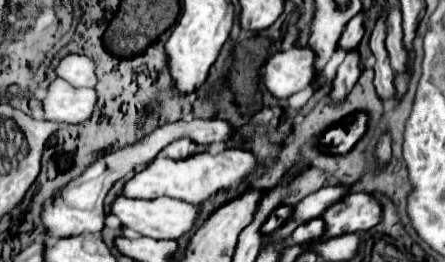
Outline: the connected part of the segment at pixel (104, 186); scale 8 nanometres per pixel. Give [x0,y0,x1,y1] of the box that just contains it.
[40,118,232,238]

